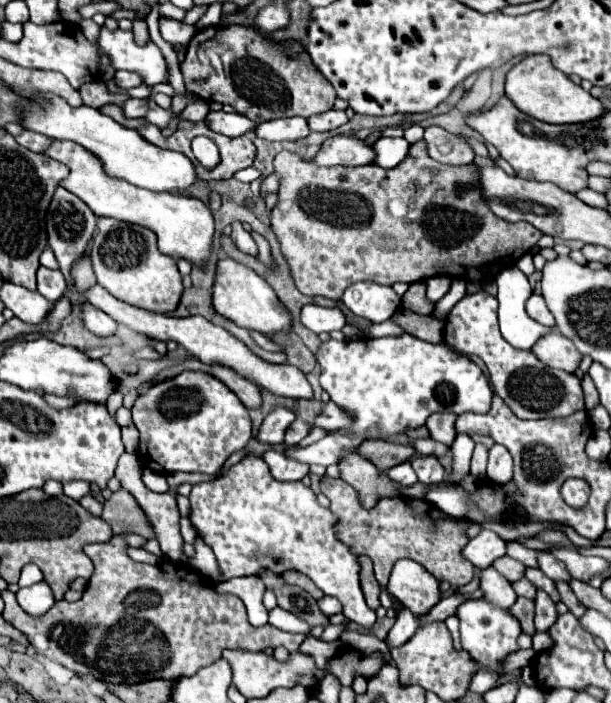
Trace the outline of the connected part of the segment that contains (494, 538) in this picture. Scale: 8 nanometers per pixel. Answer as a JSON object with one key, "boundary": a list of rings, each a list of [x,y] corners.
{"boundary":[[[482,530],[478,536],[470,538],[462,548],[462,556],[468,558],[476,568],[488,568],[494,560],[506,554],[506,542],[490,530]]]}

